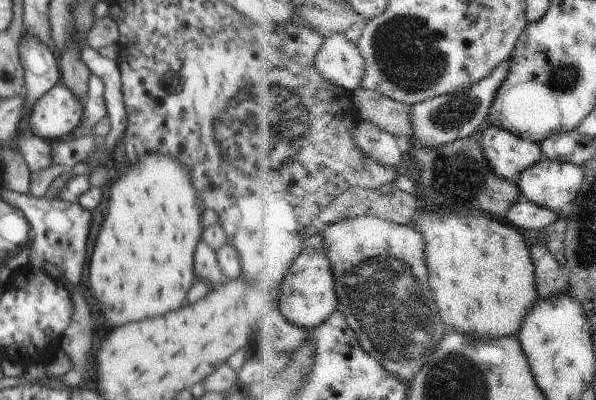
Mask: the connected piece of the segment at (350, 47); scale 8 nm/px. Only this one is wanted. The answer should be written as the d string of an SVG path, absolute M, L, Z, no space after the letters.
M341 31L340 33L331 34L329 37L326 37L326 43L317 55L316 67L325 78L328 78L331 82L337 84L337 86L354 92L362 88L366 73L366 58L363 56L358 43L353 42L348 37L346 31Z

